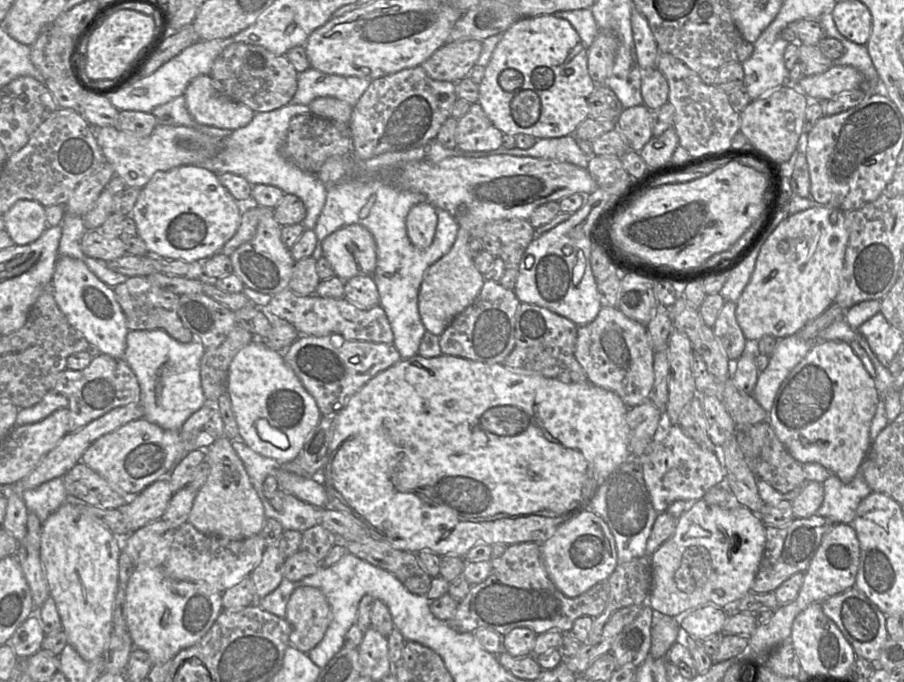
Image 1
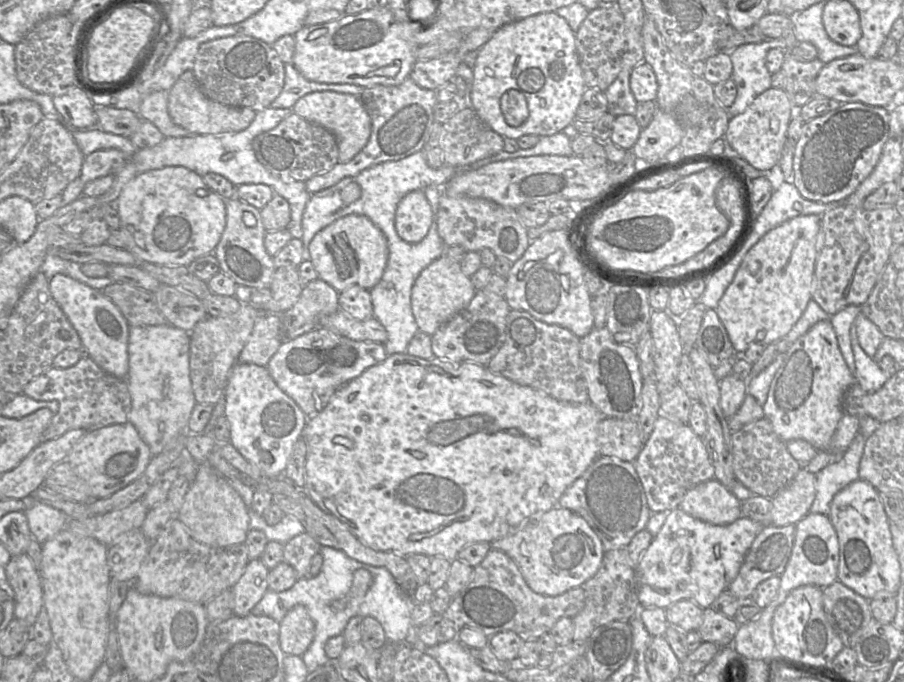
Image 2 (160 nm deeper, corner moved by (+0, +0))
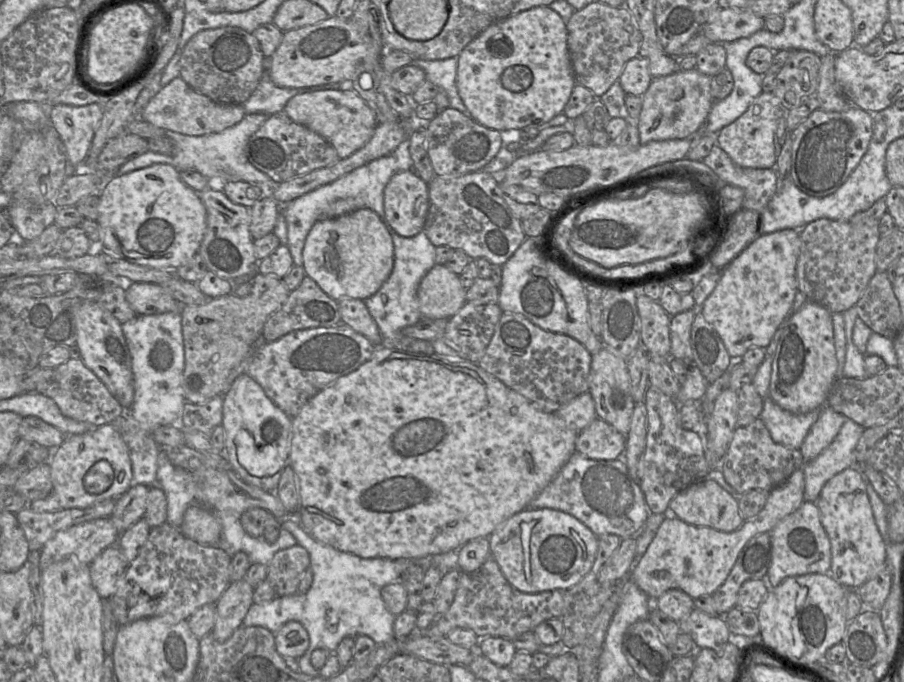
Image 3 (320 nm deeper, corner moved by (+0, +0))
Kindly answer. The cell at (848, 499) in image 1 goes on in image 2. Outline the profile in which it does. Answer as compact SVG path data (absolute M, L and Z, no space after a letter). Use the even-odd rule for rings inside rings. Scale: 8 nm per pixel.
M857 433L847 450L826 467L815 473L815 499L809 513L829 517L833 497L850 483L859 479L859 463L866 438Z

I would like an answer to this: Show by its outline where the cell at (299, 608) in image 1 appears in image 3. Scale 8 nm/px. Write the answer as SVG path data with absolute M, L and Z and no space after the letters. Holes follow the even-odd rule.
M298 621L286 622L275 633L275 646L282 656L300 658L309 647L309 634Z

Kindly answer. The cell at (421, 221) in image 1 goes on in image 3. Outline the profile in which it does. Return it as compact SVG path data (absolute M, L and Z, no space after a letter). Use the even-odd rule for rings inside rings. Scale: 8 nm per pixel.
M414 170L395 173L384 189L387 225L402 237L413 237L424 229L429 209L428 183Z

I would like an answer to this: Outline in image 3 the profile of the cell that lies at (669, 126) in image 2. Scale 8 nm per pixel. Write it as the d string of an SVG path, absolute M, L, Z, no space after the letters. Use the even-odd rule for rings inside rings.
M697 68L652 78L642 95L642 110L637 120L640 144L696 135L705 124L714 103L711 81L712 77L699 72Z

